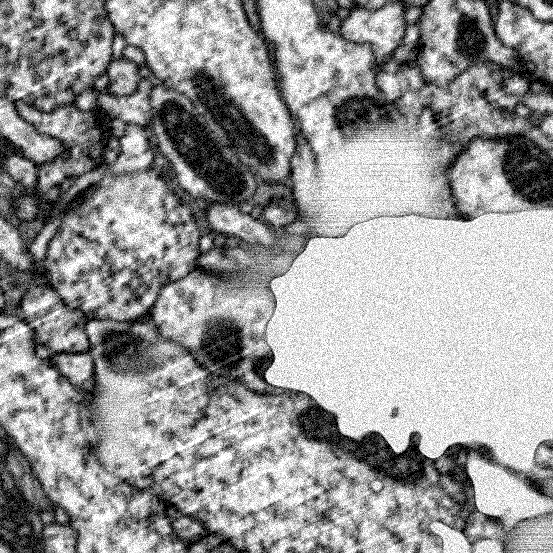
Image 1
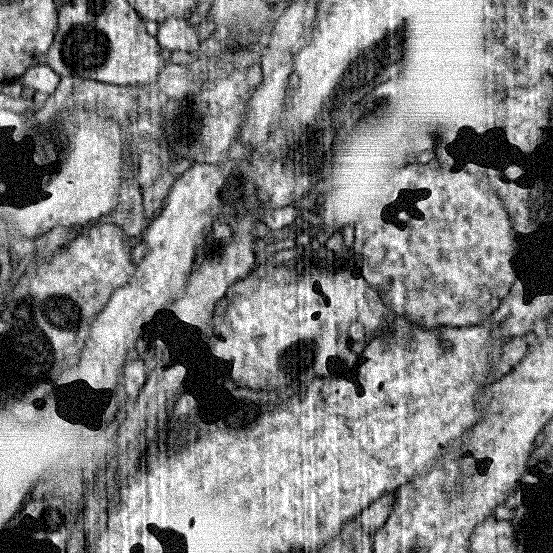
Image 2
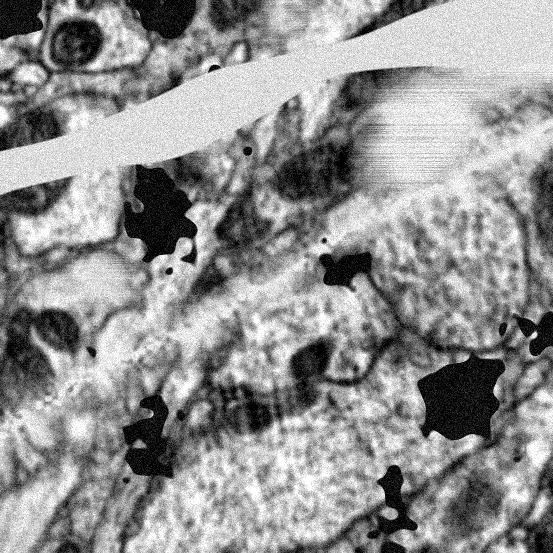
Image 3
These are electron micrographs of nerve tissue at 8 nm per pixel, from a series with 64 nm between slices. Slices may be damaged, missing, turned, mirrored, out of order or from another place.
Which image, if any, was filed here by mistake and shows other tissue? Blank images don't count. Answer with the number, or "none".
none

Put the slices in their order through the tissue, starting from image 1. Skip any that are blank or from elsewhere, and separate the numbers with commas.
1, 2, 3

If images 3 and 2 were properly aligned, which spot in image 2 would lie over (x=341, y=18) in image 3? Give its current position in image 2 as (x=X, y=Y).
(x=352, y=29)

